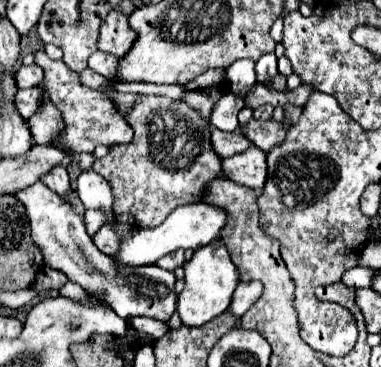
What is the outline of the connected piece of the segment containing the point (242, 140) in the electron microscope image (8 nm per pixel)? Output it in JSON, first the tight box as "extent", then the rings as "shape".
{"extent":[211,128,251,158],"shape":[[[213,128],[213,132],[211,132],[211,144],[213,144],[213,150],[219,154],[219,158],[229,158],[235,154],[241,154],[251,146],[251,142],[241,132],[237,132],[237,130],[221,132],[217,128]]]}

